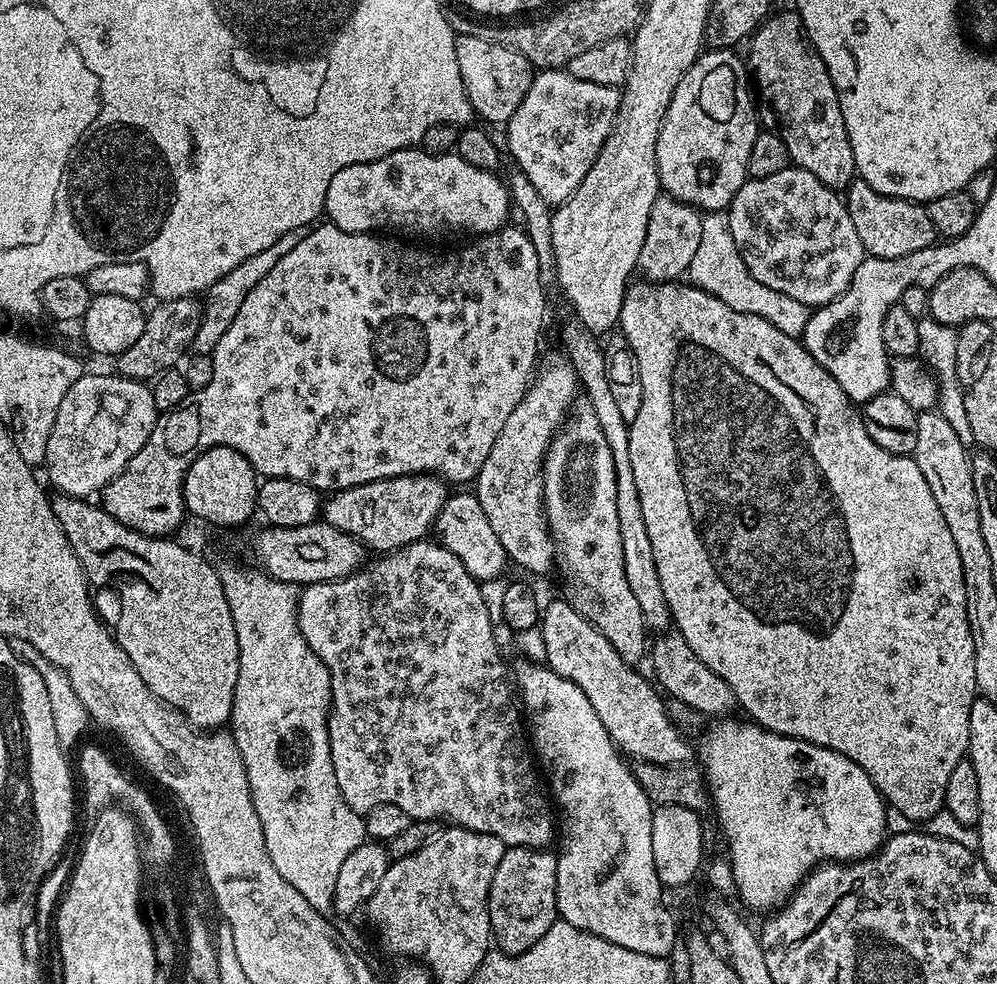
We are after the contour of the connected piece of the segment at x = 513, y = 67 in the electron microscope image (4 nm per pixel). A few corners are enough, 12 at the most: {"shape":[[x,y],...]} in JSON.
{"shape":[[456,37],[473,113],[507,125],[532,85],[512,48]]}

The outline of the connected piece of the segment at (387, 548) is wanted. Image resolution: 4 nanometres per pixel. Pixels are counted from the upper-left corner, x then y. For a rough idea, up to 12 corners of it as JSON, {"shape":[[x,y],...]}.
{"shape":[[427,472],[333,492],[323,523],[376,554],[425,539],[450,488]]}

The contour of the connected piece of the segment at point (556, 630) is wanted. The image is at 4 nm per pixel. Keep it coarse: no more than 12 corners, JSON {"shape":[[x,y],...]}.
{"shape":[[575,603],[543,605],[547,667],[636,762],[685,765],[689,737],[647,675]]}

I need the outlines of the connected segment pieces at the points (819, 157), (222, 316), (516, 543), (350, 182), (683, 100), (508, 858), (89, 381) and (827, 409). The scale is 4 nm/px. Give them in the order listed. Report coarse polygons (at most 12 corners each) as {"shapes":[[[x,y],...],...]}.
{"shapes":[[[798,13],[752,33],[758,104],[827,188],[858,173],[834,82]],[[308,228],[282,234],[218,278],[202,300],[193,353],[211,354],[246,294]],[[533,375],[474,481],[509,561],[554,568],[544,455],[578,399]],[[403,148],[330,178],[347,232],[479,238],[509,223],[508,186],[455,154]],[[708,50],[658,134],[661,189],[704,212],[749,179],[745,61]],[[505,847],[492,940],[517,956],[558,918],[557,853]],[[86,372],[47,436],[55,491],[99,493],[146,444],[151,387]],[[629,283],[675,631],[945,811],[978,699],[918,462],[803,343]]]}

